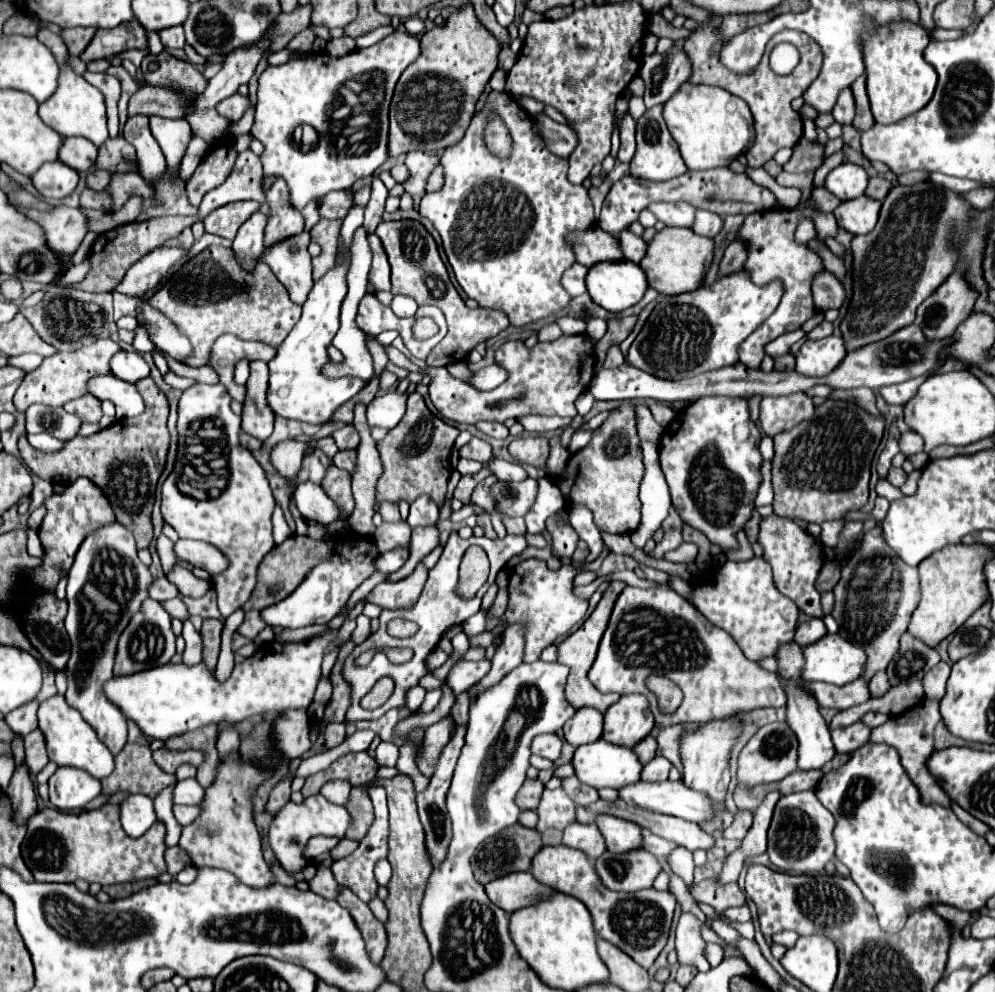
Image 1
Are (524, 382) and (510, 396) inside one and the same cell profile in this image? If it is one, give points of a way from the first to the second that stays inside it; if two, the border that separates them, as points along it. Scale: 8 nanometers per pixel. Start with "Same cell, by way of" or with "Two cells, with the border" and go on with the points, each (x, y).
Same cell, by way of (517, 390)

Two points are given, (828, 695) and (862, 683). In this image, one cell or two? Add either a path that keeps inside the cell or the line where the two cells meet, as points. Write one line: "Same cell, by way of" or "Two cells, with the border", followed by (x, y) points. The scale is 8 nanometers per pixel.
Same cell, by way of (829, 688), (837, 692)

